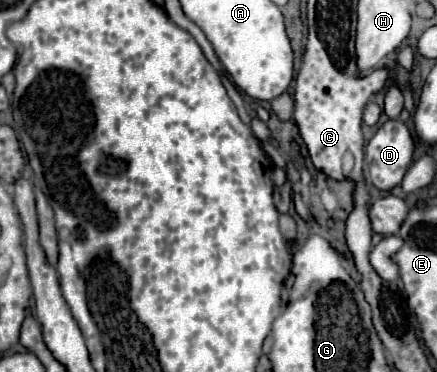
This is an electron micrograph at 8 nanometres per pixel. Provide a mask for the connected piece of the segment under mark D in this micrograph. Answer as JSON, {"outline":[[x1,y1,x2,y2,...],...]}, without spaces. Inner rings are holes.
{"outline":[[388,119,366,145,368,181,378,189,400,185,414,155,414,139,400,119]]}

